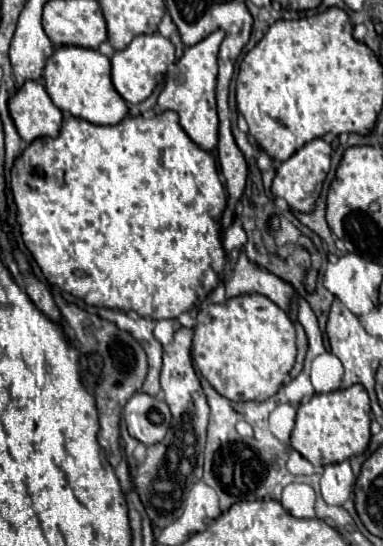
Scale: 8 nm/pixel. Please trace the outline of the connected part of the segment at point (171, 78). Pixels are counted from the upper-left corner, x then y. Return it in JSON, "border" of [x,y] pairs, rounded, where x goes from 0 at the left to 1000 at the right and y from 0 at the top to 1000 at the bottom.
{"border":[[[567,53],[535,71],[525,71],[514,82],[488,86],[473,108],[452,115],[446,126],[436,130],[431,159],[410,181],[410,196],[420,203],[446,200],[467,207],[467,225],[483,236],[483,244],[535,277],[551,277],[567,266],[572,222],[561,203],[561,145],[567,145],[567,93],[582,68],[587,68],[582,53]]]}

